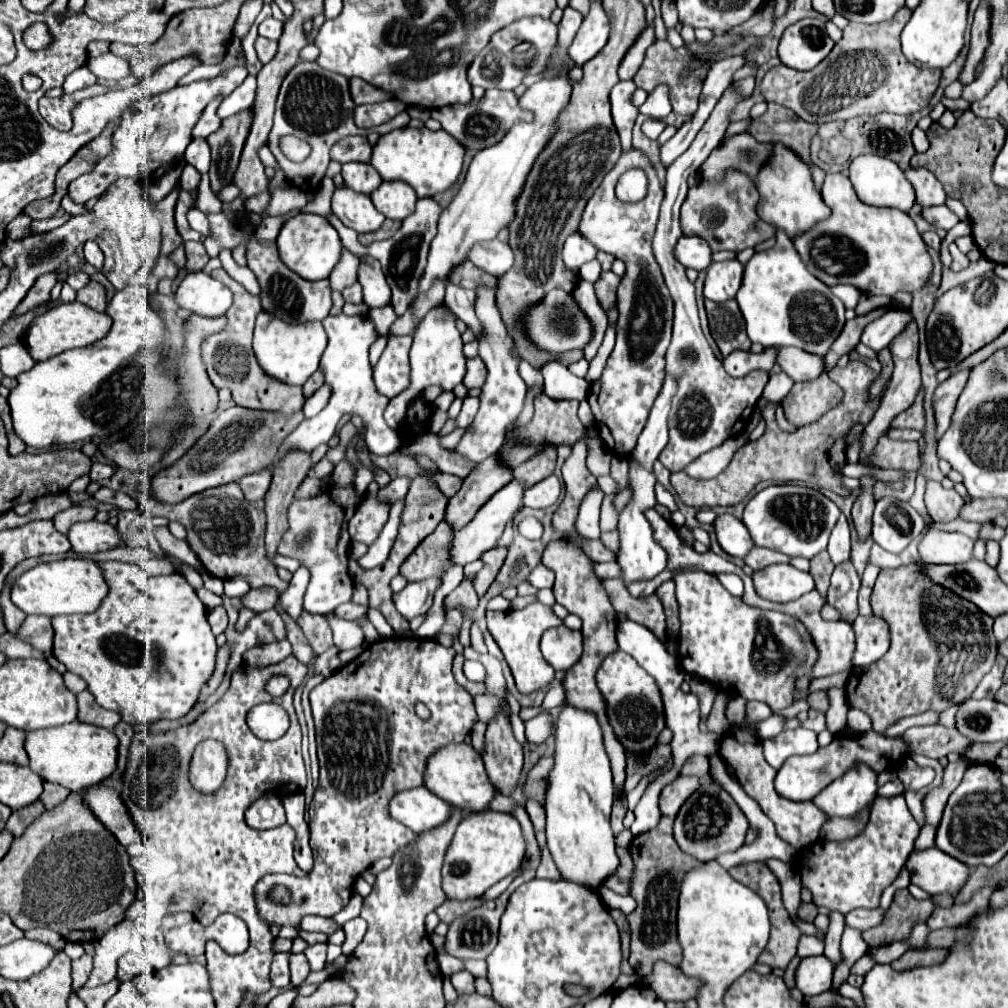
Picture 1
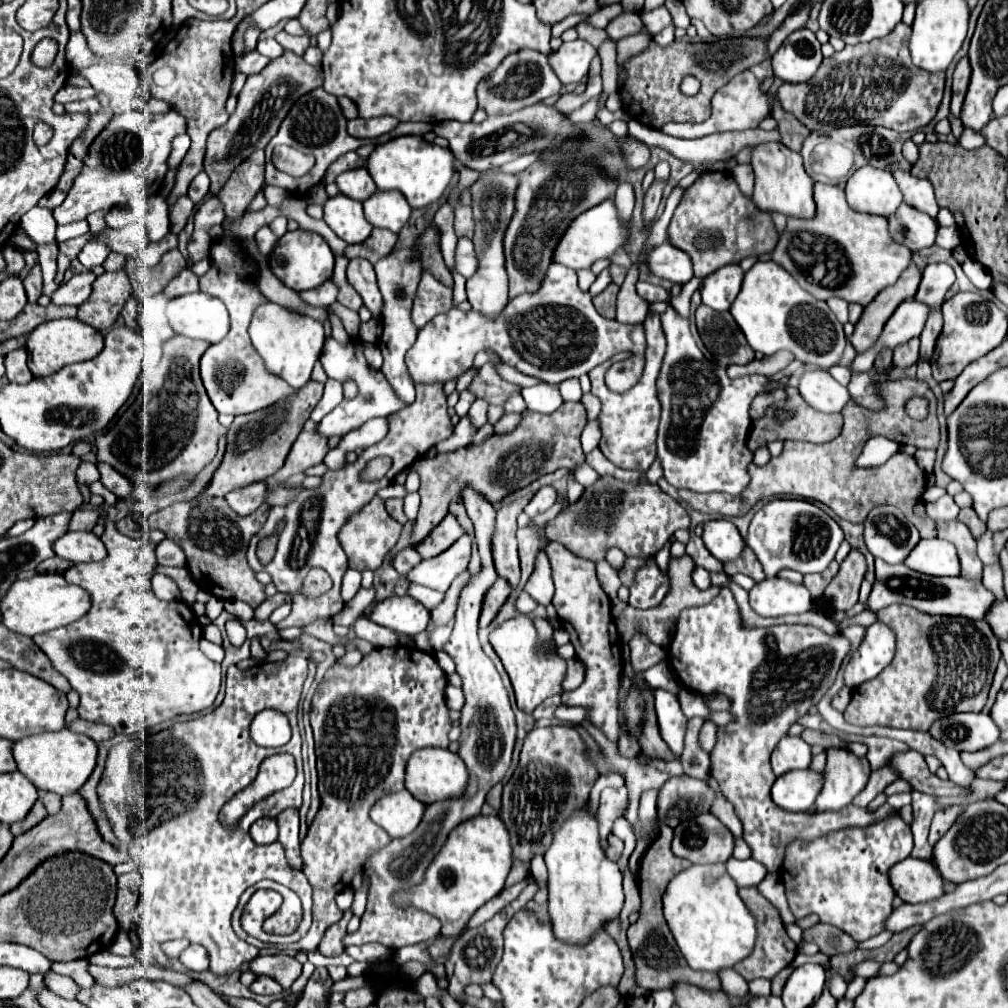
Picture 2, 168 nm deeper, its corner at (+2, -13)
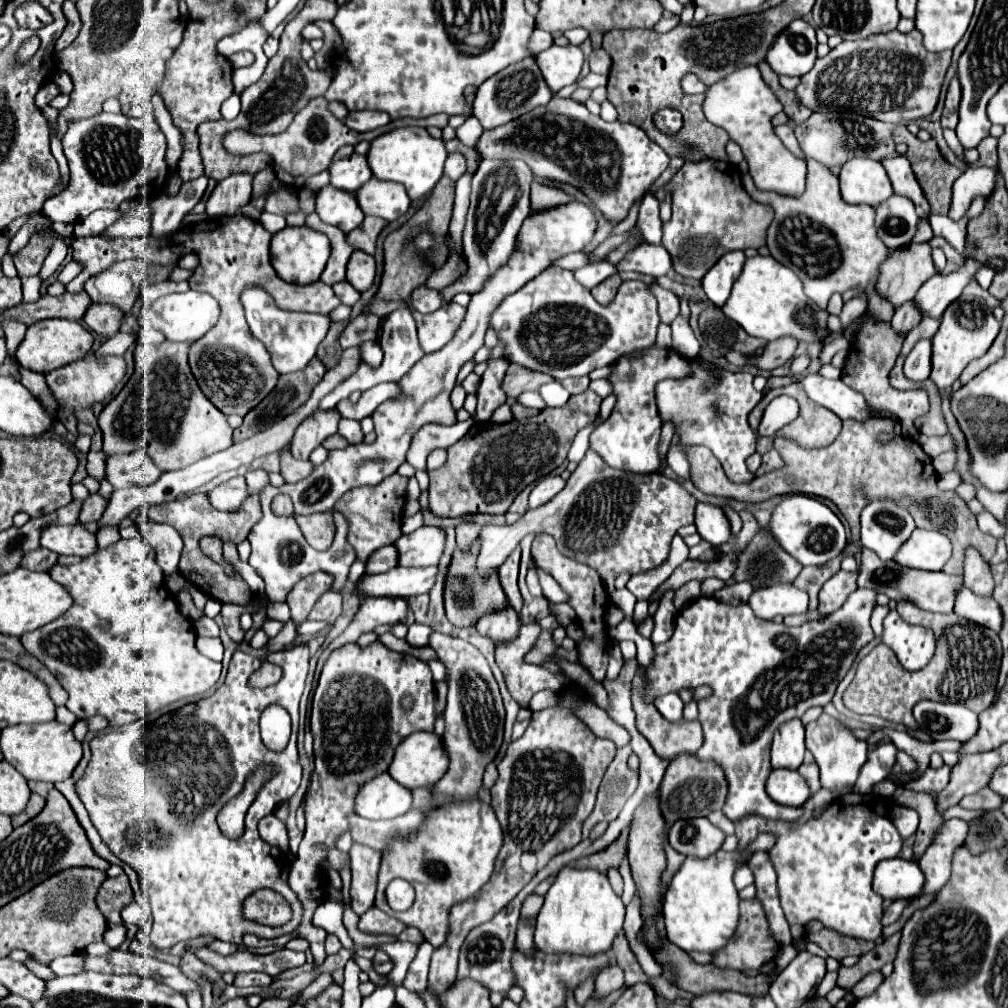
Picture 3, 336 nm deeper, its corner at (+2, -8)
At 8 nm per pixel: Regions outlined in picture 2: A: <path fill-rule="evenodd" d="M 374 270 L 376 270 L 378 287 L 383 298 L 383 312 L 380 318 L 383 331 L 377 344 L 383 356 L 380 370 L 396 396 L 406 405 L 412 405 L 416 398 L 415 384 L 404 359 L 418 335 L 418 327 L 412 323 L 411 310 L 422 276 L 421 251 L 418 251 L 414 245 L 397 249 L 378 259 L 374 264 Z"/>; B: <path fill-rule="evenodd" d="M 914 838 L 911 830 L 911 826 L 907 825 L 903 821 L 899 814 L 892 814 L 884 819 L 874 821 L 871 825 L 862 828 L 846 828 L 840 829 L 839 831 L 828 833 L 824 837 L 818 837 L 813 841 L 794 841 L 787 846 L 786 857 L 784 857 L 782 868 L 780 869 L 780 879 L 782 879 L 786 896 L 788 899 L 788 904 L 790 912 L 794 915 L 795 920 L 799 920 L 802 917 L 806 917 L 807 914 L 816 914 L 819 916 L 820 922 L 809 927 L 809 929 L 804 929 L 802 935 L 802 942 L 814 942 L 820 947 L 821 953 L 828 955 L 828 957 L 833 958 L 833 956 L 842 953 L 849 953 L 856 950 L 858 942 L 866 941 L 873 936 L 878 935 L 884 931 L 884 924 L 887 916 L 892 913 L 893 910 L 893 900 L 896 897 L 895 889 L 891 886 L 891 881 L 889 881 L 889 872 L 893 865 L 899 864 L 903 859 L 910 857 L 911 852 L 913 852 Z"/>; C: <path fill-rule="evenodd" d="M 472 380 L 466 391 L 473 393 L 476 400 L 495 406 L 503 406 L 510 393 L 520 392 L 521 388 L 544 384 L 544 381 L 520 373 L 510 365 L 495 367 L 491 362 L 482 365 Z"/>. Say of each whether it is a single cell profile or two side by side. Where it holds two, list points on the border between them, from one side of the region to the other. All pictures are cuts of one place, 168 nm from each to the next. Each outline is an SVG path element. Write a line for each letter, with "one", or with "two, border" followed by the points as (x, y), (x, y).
A: one
B: two, border (820, 922), (834, 925), (846, 932), (857, 942)
C: two, border (497, 367), (497, 373), (502, 378), (516, 384), (520, 388)

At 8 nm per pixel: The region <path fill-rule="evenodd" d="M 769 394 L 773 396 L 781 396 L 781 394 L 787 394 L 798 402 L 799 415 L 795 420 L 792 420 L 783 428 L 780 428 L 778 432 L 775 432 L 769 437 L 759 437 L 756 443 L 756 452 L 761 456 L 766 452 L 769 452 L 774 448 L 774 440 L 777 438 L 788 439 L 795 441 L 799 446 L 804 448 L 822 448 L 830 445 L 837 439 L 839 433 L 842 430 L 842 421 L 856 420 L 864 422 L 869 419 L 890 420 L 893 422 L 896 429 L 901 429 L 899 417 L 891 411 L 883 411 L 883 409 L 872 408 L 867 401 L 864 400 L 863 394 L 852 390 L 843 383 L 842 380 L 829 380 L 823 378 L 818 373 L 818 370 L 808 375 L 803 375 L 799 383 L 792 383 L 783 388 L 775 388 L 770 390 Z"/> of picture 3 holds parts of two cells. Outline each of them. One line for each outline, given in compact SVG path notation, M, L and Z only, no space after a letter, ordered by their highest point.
M818 370L803 375L799 381L804 386L809 399L834 412L841 421L856 420L864 422L869 419L890 420L896 429L901 429L899 417L891 411L872 408L864 400L863 394L852 390L842 380L823 378Z
M792 383L783 386L783 388L775 388L775 390L770 391L769 394L773 394L773 396L779 397L781 394L787 394L787 396L795 399L798 402L799 415L795 420L792 420L789 424L783 426L783 428L780 428L780 430L775 432L772 436L759 437L757 439L756 452L761 456L774 448L774 440L777 438L795 441L799 446L804 448L822 448L833 443L834 440L837 439L838 434L841 433L842 421L840 418L838 418L834 412L831 412L831 410L824 408L824 406L820 406L820 404L809 399L809 396L807 396L804 391L804 386L801 383Z

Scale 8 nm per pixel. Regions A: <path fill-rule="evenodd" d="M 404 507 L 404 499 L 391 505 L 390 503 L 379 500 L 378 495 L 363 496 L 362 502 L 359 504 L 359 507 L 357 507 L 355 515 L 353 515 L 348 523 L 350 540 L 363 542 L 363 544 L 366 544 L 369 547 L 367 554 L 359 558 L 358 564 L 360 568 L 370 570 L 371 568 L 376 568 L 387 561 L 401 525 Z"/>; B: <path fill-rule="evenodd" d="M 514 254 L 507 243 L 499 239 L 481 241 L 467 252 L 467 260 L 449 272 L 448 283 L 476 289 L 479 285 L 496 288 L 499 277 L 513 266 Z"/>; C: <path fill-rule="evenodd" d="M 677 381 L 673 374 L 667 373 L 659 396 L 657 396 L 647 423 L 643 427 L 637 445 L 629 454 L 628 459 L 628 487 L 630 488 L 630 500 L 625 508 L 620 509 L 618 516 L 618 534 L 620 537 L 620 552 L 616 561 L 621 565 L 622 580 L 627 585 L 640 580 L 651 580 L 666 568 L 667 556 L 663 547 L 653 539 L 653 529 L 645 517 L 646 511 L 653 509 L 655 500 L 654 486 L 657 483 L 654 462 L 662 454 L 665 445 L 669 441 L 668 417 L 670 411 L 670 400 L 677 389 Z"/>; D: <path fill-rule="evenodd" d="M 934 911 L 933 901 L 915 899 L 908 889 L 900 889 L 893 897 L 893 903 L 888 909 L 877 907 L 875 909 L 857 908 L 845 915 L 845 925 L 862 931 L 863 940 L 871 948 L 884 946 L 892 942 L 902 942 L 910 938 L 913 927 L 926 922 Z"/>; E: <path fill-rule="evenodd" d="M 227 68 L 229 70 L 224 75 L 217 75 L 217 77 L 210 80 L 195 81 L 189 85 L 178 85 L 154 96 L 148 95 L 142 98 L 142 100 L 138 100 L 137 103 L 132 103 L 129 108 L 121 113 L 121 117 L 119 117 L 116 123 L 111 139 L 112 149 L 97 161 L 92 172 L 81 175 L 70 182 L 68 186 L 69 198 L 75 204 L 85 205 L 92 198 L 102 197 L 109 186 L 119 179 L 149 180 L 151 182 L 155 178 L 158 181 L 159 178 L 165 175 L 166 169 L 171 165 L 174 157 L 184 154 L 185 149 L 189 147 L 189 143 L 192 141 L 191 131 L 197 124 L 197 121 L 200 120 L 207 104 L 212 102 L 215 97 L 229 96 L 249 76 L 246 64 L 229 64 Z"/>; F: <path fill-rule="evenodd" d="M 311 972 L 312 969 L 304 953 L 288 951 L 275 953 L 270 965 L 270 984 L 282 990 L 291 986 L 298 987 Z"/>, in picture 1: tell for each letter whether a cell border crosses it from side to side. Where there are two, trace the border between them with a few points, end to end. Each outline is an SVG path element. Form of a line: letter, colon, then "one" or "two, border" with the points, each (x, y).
A: two, border (392, 505), (389, 508), (388, 517), (379, 535), (368, 546)
B: two, border (467, 260), (482, 271), (495, 277)
C: one
D: two, border (887, 910), (880, 923), (862, 931)
E: one
F: two, border (290, 953), (288, 955), (288, 969), (291, 985)

